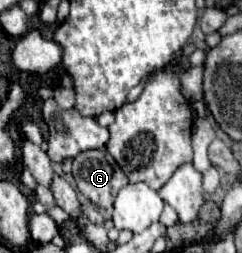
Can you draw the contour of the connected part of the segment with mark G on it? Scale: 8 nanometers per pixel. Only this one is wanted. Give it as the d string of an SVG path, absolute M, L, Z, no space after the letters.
M85 150L77 154L71 174L81 194L103 210L113 206L113 198L127 184L123 170L107 150Z

